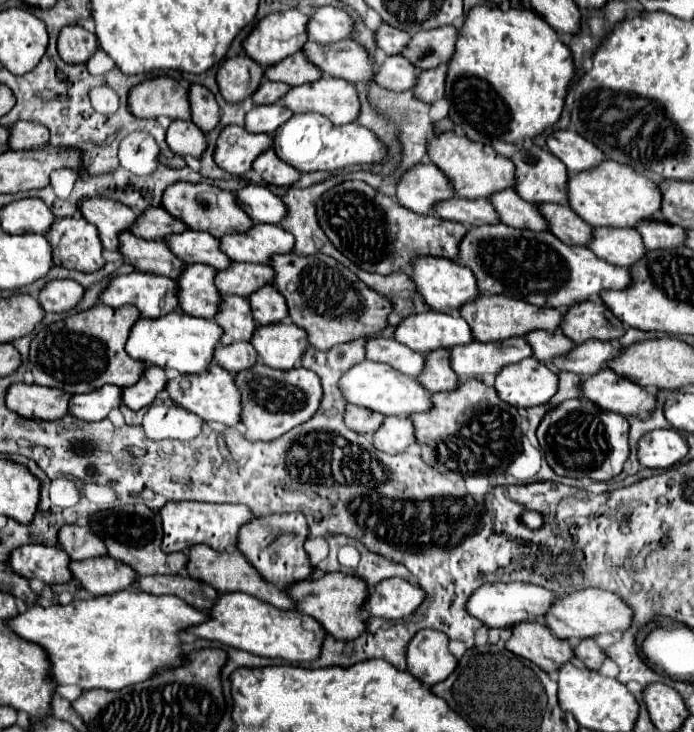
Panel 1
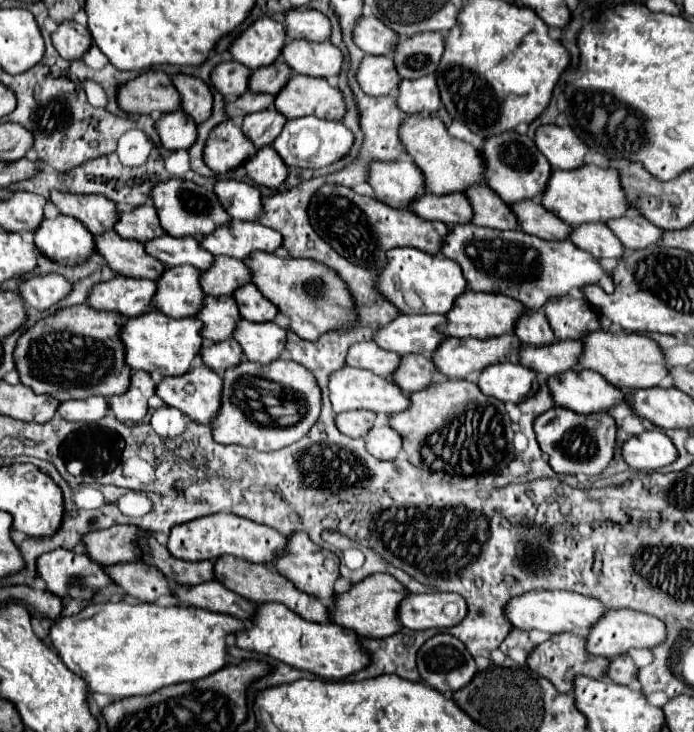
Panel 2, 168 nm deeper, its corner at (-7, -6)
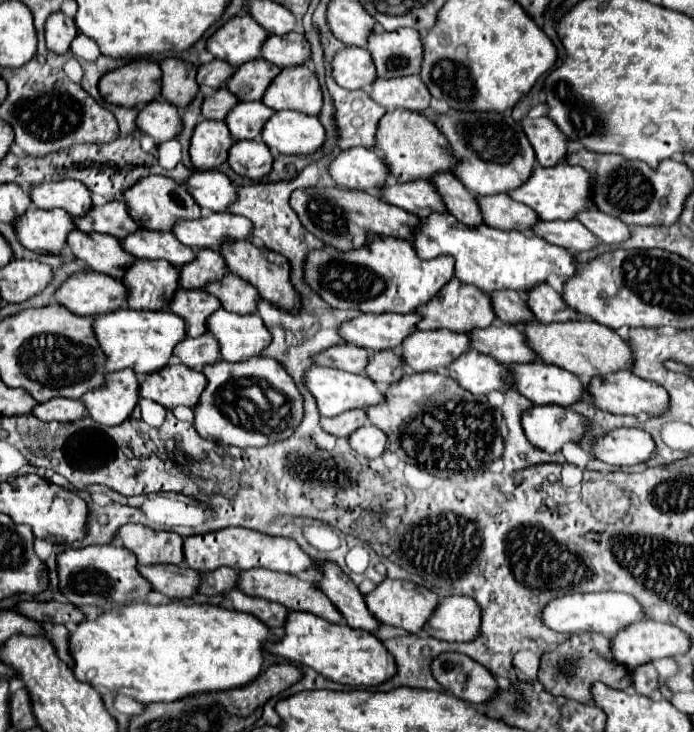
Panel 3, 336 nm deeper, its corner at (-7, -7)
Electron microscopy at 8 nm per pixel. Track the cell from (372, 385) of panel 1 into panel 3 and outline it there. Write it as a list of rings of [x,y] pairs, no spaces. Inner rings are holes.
[[[313,366],[305,374],[305,384],[313,392],[313,396],[317,398],[317,406],[319,406],[321,416],[337,416],[337,414],[347,412],[347,410],[353,410],[353,408],[367,410],[369,406],[377,406],[377,404],[383,404],[385,402],[383,390],[379,390],[377,384],[369,376],[351,374],[351,372],[337,370],[337,368]]]

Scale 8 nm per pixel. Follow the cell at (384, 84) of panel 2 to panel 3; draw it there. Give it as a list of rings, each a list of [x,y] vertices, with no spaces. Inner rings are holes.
[[[345,48],[333,60],[333,78],[347,90],[369,90],[377,80],[377,68],[365,48]]]

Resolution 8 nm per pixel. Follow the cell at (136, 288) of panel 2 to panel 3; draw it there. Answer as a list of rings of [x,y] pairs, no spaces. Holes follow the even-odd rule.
[[[97,272],[73,274],[55,292],[57,302],[79,316],[109,314],[127,304],[129,290],[121,280]]]

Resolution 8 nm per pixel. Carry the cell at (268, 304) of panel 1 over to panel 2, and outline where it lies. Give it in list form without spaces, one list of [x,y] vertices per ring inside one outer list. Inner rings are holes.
[[[253,283],[239,287],[233,293],[233,299],[239,305],[241,317],[245,317],[249,321],[257,321],[257,323],[259,321],[273,321],[277,315],[277,307],[271,301],[267,301]]]

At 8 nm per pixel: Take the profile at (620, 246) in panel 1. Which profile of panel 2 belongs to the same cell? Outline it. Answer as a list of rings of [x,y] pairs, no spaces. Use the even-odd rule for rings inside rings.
[[[583,223],[573,227],[569,241],[595,257],[623,257],[621,241],[609,231],[605,223]]]

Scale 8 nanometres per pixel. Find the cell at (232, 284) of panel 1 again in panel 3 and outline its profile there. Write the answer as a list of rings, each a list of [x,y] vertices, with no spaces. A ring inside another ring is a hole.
[[[199,250],[193,264],[185,264],[181,270],[181,286],[185,290],[201,290],[211,282],[221,280],[229,268],[225,258],[217,250]]]

